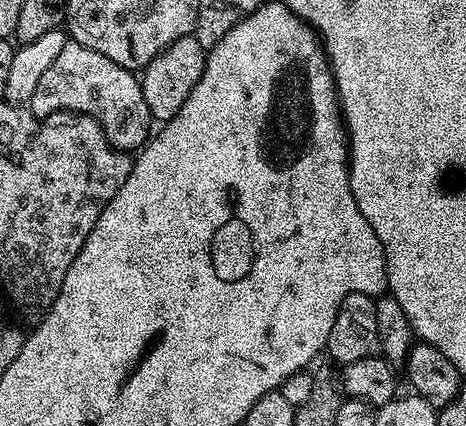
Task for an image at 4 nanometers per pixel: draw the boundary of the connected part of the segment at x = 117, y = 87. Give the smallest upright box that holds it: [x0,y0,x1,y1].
[30,41,154,153]

